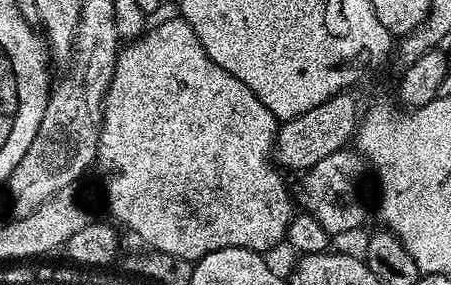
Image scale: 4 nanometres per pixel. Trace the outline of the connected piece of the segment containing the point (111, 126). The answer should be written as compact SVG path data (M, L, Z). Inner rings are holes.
M176 19L167 21L156 29L148 28L143 36L136 37L134 41L120 48L117 67L103 100L103 126L99 136L97 165L108 173L108 177L103 181L103 189L107 192L107 209L116 217L114 220L120 226L123 224L125 228L132 229L144 241L144 246L165 251L169 255L181 255L181 259L192 263L225 247L241 247L266 254L267 249L273 248L279 240L282 242L286 238L293 218L292 190L291 193L287 190L287 185L283 182L284 174L273 160L275 135L279 132L279 127L280 122L269 111L269 107L265 107L265 103L261 103L261 99L257 99L257 95L253 95L253 91L249 91L249 87L245 87L241 79L229 75L229 71L225 71L217 63L213 63L213 59L209 59L205 47L201 47L201 39L197 39L193 27L189 27L187 21Z

